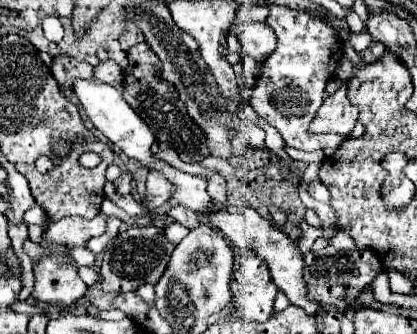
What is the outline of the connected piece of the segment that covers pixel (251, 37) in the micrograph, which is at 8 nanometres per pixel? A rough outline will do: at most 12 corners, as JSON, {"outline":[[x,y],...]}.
{"outline":[[246,24],[238,38],[242,56],[264,62],[276,48],[274,30]]}

